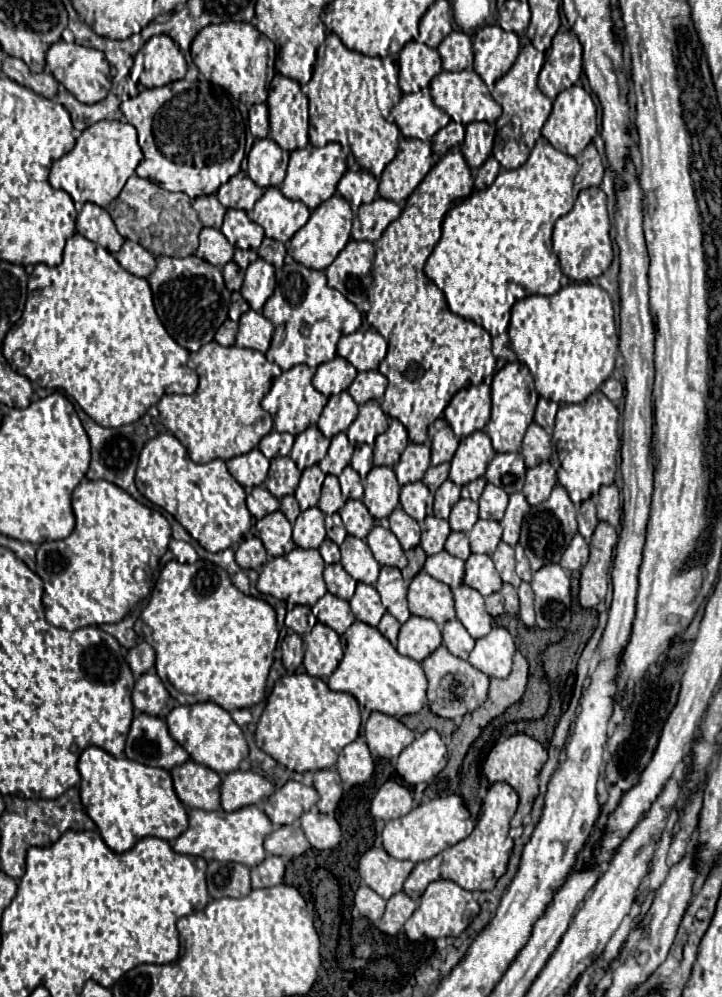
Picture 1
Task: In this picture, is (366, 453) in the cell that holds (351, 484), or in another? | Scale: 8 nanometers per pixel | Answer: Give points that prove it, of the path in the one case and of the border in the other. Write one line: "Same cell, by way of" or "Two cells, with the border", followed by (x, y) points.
Two cells, with the border (350, 465), (354, 470), (356, 470), (356, 472), (358, 472), (358, 474), (361, 476), (361, 479), (363, 479)

